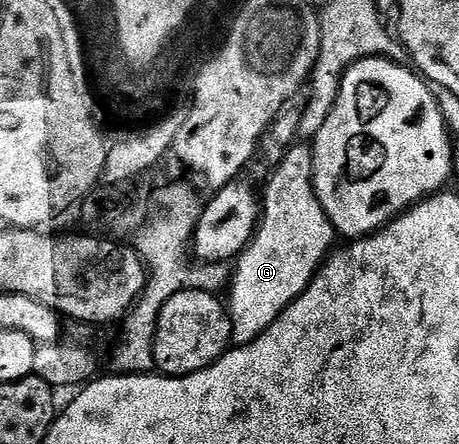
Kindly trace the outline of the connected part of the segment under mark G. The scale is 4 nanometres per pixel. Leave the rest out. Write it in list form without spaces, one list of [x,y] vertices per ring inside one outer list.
[[[293,145],[285,151],[284,155],[275,164],[276,172],[268,179],[268,188],[262,191],[262,214],[259,218],[259,226],[252,239],[249,241],[248,246],[241,252],[235,260],[234,270],[230,275],[230,286],[226,291],[226,306],[229,317],[232,319],[232,343],[239,345],[242,343],[249,343],[254,341],[257,337],[264,332],[272,322],[282,314],[285,309],[294,302],[295,299],[301,295],[304,290],[310,285],[310,281],[315,277],[316,272],[319,271],[320,266],[323,265],[325,259],[328,258],[330,252],[333,250],[334,232],[332,230],[332,222],[326,217],[326,213],[322,209],[322,205],[316,196],[316,190],[312,184],[312,148],[308,145]]]

